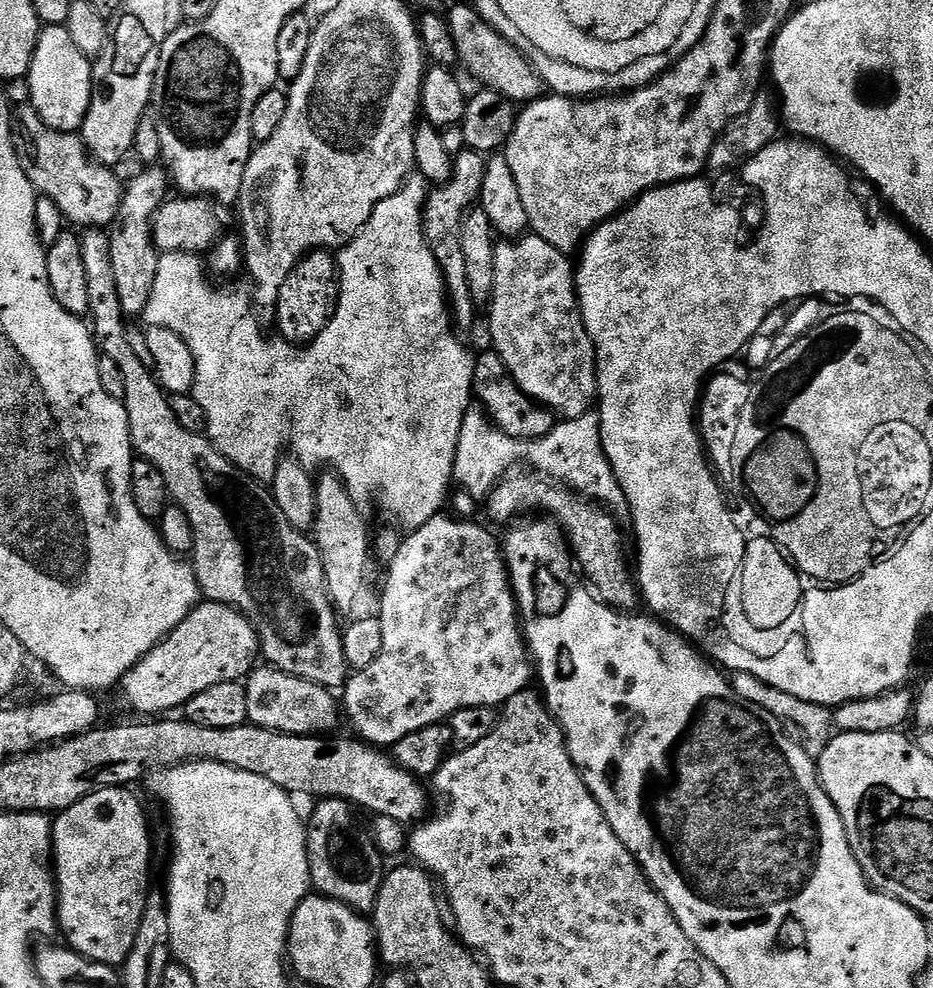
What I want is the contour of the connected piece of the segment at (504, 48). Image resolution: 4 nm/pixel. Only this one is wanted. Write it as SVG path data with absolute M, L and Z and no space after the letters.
M456 4L449 12L446 12L448 22L448 33L454 38L454 46L460 55L460 64L465 67L469 74L476 80L481 80L485 89L502 94L506 100L511 100L517 105L524 106L529 102L540 99L545 95L546 85L543 75L535 68L530 61L524 57L525 53L517 48L515 44L511 44L504 37L504 34L492 27L487 19L483 20L474 9L468 4Z

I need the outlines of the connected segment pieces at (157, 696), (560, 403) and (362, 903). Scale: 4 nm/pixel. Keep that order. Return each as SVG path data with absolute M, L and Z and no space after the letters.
M200 602L165 640L121 678L118 693L134 711L144 715L141 717L160 718L175 713L175 708L183 709L194 694L202 694L210 686L243 681L257 667L260 655L260 640L243 612L225 604Z
M535 234L497 243L494 254L494 290L488 308L491 347L512 376L512 381L531 399L565 420L582 418L597 403L596 351L580 313L574 264L565 253Z
M321 799L317 804L320 805L313 810L312 817L306 820L312 888L319 895L342 902L358 913L371 913L386 875L385 857L380 855L365 829L363 832L360 828L352 828L357 813L347 800Z

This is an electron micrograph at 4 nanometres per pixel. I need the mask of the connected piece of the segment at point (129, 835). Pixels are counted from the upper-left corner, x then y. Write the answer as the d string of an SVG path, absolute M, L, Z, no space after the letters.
M103 788L70 806L52 820L52 862L56 881L56 919L59 931L64 931L67 947L99 964L113 966L123 965L124 959L130 954L130 946L134 946L134 934L138 934L138 922L142 922L142 910L150 891L148 885L148 863L152 860L152 840L148 837L148 820L144 817L144 808L138 797L128 788Z

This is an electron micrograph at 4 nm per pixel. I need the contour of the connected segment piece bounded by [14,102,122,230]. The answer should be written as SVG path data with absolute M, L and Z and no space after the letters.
M24 102L21 108L17 107L14 112L15 119L18 121L18 128L24 131L22 136L22 163L26 174L30 178L32 187L36 189L40 196L50 198L58 210L62 210L65 221L69 225L75 226L80 230L90 228L107 229L114 221L120 209L122 199L122 180L115 176L113 169L107 164L101 164L90 158L87 146L84 145L83 135L75 132L59 132L46 122L42 122L40 115L32 109L31 103Z

